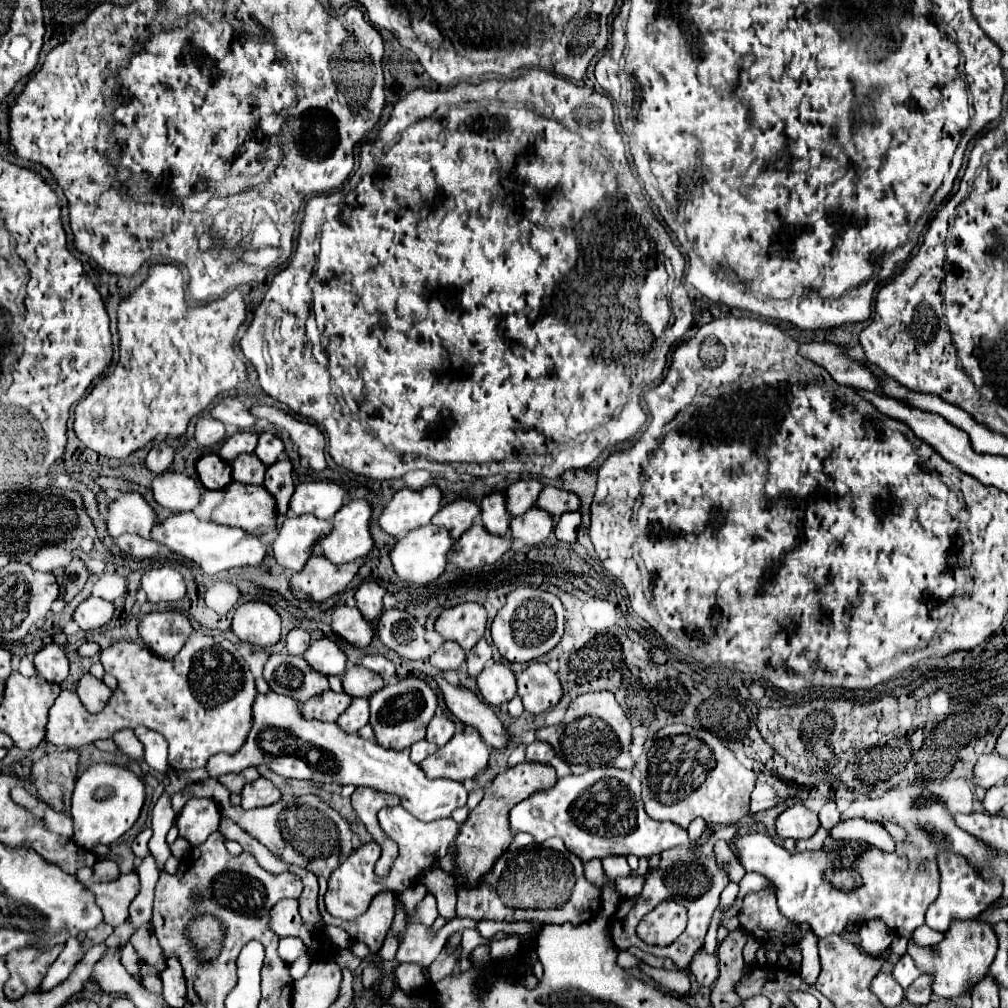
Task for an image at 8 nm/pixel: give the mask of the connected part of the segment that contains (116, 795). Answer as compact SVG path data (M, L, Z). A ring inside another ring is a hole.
M93 764L77 778L71 802L73 840L85 850L93 850L99 844L113 844L135 824L145 802L145 786L127 768L115 764Z

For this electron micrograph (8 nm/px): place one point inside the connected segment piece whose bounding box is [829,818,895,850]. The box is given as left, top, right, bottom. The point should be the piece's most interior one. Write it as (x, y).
(869, 831)

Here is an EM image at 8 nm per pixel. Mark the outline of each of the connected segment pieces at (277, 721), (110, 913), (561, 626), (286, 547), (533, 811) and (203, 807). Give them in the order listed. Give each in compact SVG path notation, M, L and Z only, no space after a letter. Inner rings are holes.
M267 692L257 694L253 702L253 728L245 746L237 754L217 754L207 762L211 778L229 772L241 772L249 766L269 766L273 772L295 778L311 780L321 784L353 784L369 786L373 790L391 792L401 798L405 810L409 810L421 822L433 822L451 818L453 810L467 804L467 790L463 782L437 778L429 780L421 766L409 760L409 748L387 750L375 742L363 740L357 734L343 732L337 724L301 718L299 704L283 694Z
M123 874L119 880L113 884L87 884L87 890L95 894L97 906L103 910L105 920L111 924L119 926L127 918L127 908L131 900L137 896L137 890L140 890L140 881L137 874Z
M517 588L507 596L507 604L499 610L491 624L493 644L509 662L531 662L551 652L565 634L565 608L561 600L541 588Z
M311 514L287 516L273 542L275 560L293 570L303 570L311 556L311 548L331 530L331 520L319 520Z
M613 766L593 768L583 776L559 778L551 788L537 790L527 800L519 802L509 812L509 824L513 832L527 832L535 842L549 840L553 836L561 838L565 846L589 862L593 858L613 856L645 856L661 854L677 846L695 846L699 840L691 840L687 830L675 822L657 822L649 818L641 802L639 778L629 770L619 770Z
M191 798L175 818L179 836L185 838L191 846L199 846L209 838L211 832L219 828L221 812L217 804L207 798Z

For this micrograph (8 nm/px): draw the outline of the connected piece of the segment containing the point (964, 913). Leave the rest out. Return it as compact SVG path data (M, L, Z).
M941 852L937 856L937 862L939 862L939 872L941 872L941 892L939 892L937 900L927 910L927 926L929 928L947 932L953 918L961 918L961 920L977 918L983 910L987 910L987 906L993 900L997 900L1001 896L1001 882L983 880L963 856Z

